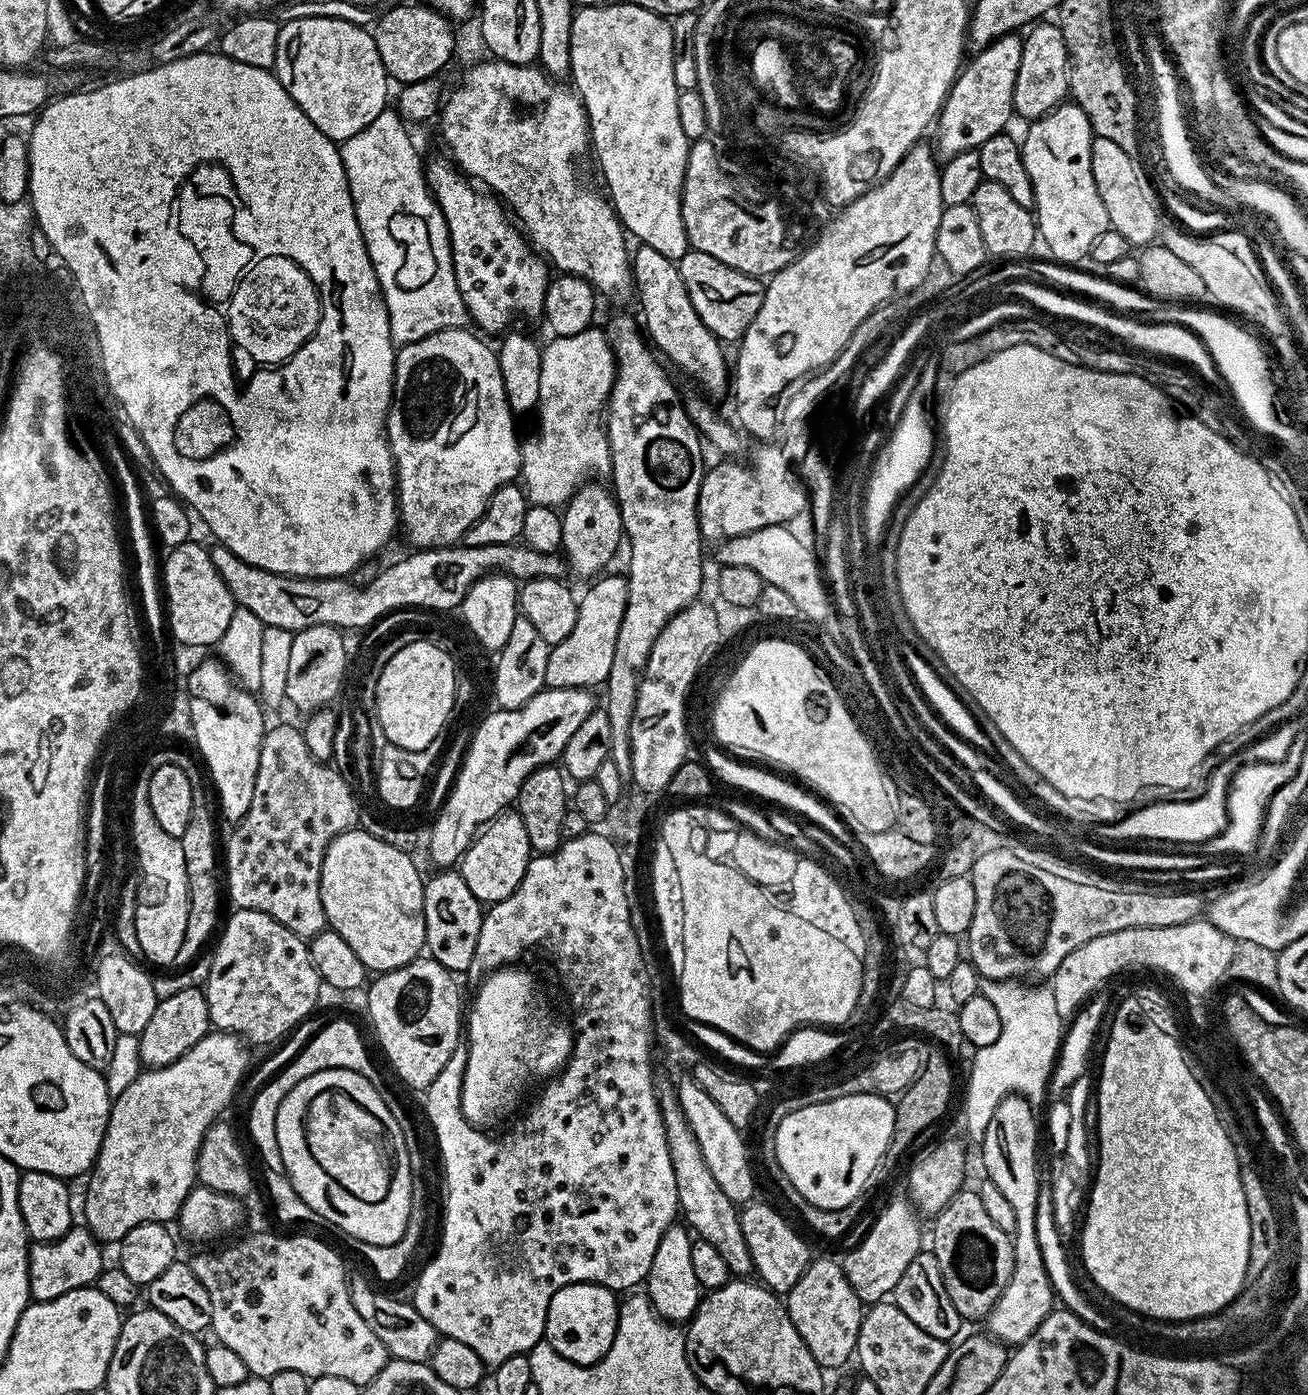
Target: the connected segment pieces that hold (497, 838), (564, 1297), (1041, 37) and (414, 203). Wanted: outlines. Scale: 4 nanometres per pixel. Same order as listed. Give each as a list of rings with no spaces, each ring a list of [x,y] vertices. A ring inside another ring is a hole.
[[[505,810],[480,829],[480,835],[460,857],[458,871],[466,886],[470,886],[470,894],[474,894],[474,898],[478,898],[485,905],[491,906],[514,894],[533,855],[530,837],[526,835],[526,825],[523,824],[519,812]]]
[[[567,1284],[550,1298],[544,1340],[562,1358],[575,1364],[596,1364],[610,1350],[620,1321],[617,1293],[600,1284]]]
[[[1036,22],[1027,29],[1028,36],[1023,37],[1022,62],[1018,62],[1018,78],[1014,78],[1014,102],[1012,111],[1017,117],[1021,116],[1024,122],[1031,122],[1045,116],[1051,108],[1057,108],[1059,104],[1069,99],[1068,91],[1068,51],[1066,50],[1066,38],[1062,38],[1062,30],[1059,23],[1044,24],[1048,22]]]
[[[385,110],[374,118],[374,122],[370,122],[370,126],[366,126],[366,130],[358,130],[354,138],[339,145],[342,166],[350,186],[350,198],[354,202],[358,226],[386,302],[390,334],[396,346],[413,344],[435,332],[463,328],[469,323],[468,311],[462,302],[462,294],[458,294],[458,282],[454,278],[452,243],[448,237],[446,218],[436,205],[432,189],[428,187],[425,165],[422,160],[420,164],[416,144],[408,131],[409,125],[399,112]]]

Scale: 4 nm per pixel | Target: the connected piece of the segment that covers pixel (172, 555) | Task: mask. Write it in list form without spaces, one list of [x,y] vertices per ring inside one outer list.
[[[189,542],[180,544],[167,553],[168,557],[162,560],[162,588],[168,591],[168,612],[166,611],[166,624],[170,629],[171,639],[186,646],[204,650],[207,644],[219,645],[226,628],[230,625],[231,615],[234,614],[237,603],[233,600],[226,582],[218,574],[212,561],[212,553],[207,547]]]

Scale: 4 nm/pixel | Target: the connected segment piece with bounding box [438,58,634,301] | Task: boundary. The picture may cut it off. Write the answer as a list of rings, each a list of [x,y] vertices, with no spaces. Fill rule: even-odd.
[[[487,59],[465,70],[460,85],[447,93],[439,109],[440,132],[448,147],[447,155],[465,177],[481,180],[476,182],[507,205],[526,233],[528,243],[557,273],[582,277],[601,297],[631,301],[634,285],[630,247],[624,241],[626,229],[607,195],[580,181],[580,168],[576,165],[590,148],[588,111],[583,100],[567,83],[564,85],[549,76],[539,66]]]

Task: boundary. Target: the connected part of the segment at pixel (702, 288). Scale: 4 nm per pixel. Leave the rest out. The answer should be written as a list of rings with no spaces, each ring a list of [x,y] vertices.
[[[689,250],[678,261],[682,282],[686,286],[686,294],[690,294],[690,302],[694,302],[694,310],[698,310],[698,318],[722,342],[739,341],[750,322],[762,310],[765,281],[759,276],[751,276],[742,270],[734,270],[718,258],[710,258],[710,254],[702,254]]]

